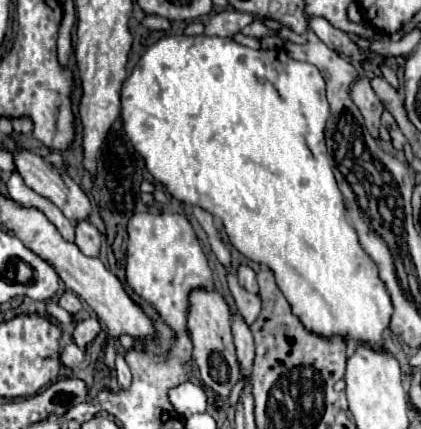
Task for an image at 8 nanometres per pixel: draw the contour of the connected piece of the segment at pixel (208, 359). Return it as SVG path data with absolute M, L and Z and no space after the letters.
M192 291L190 311L188 311L188 329L194 341L194 361L200 369L200 377L218 397L228 399L232 387L242 379L240 363L236 359L236 349L230 333L230 309L220 293L216 291Z

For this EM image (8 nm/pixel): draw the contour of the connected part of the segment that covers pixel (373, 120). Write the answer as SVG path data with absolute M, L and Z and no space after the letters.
M360 77L352 83L350 89L350 97L356 103L356 107L360 109L368 131L372 131L374 137L378 137L378 127L380 127L380 115L384 111L384 105L380 103L380 99L376 97L376 93L372 91L370 79L368 77Z

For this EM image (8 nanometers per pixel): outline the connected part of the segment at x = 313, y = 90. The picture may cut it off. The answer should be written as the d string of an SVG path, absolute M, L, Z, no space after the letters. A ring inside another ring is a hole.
M186 35L162 37L140 57L134 71L122 83L120 101L122 101L122 107L120 107L122 109L120 111L122 125L126 131L126 137L130 139L134 149L144 157L144 163L146 163L146 169L150 171L150 175L156 181L160 181L174 199L194 205L194 207L202 207L208 213L212 213L214 217L220 217L224 223L224 229L230 237L230 243L250 261L268 265L272 269L272 273L276 275L278 289L288 299L292 313L302 321L302 325L310 333L316 333L322 339L342 337L344 341L362 343L364 347L368 347L372 351L384 351L384 331L390 325L394 305L390 301L384 281L378 275L378 265L364 251L364 247L358 241L356 229L348 223L348 217L346 217L342 193L336 185L333 167L330 165L330 155L328 155L330 150L327 148L326 151L325 147L324 125L328 121L328 101L326 101L326 91L324 91L324 79L322 79L320 71L316 71L316 67L312 67L310 63L296 63L294 59L288 59L288 54L283 48L254 51L250 47L238 45L230 37L226 37L226 39L204 37L204 35L200 35L200 37L186 37ZM278 97L296 99L296 103L282 103ZM310 145L318 145L318 148L316 147L313 149L315 151L312 151Z

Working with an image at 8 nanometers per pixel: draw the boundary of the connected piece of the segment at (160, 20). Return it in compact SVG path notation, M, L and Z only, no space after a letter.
M146 15L142 19L142 25L150 31L166 31L170 27L170 21L166 17L160 17L160 15Z

